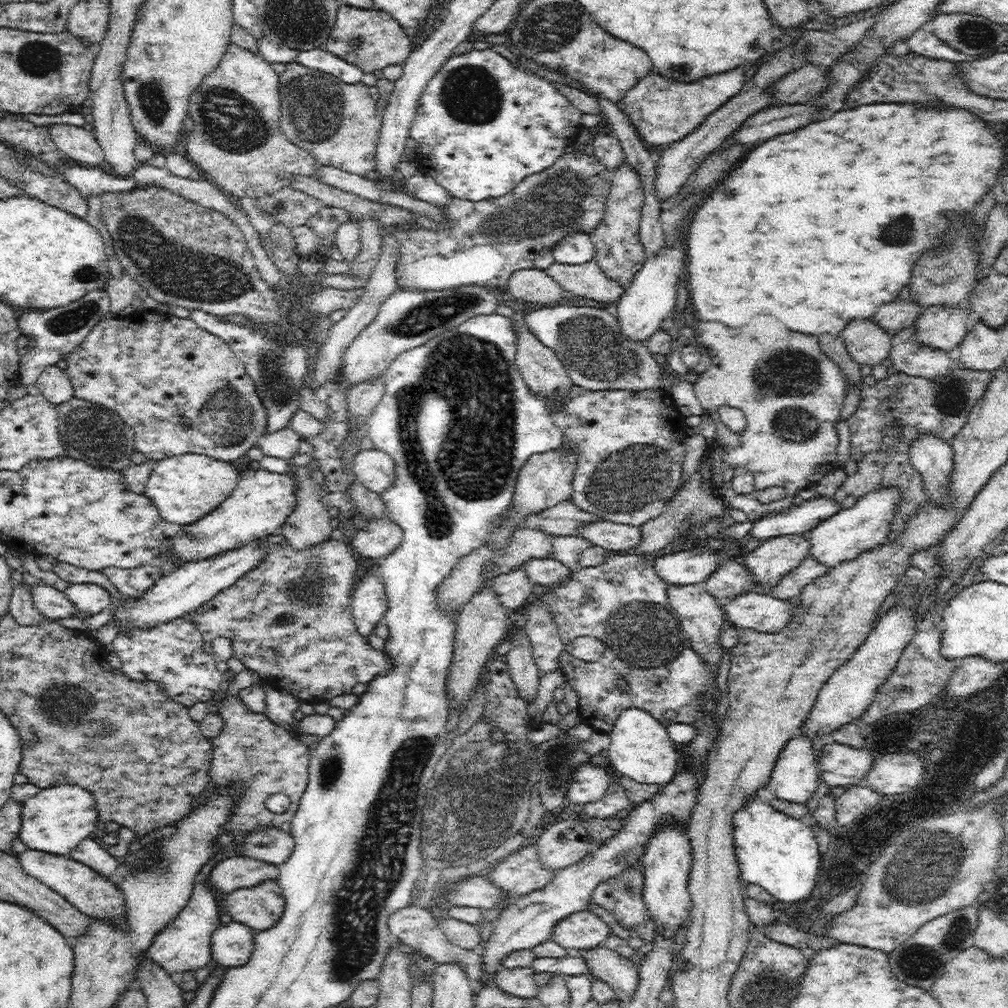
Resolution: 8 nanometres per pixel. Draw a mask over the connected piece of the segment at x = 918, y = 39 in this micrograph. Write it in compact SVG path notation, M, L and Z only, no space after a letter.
M923 27L914 30L912 36L906 39L908 47L913 54L924 56L932 59L946 60L950 62L964 62L976 60L968 54L956 51L954 48L948 46L943 40L940 40L930 27Z

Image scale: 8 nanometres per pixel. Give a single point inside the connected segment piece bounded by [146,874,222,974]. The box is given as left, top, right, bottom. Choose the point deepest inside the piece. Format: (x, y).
(184, 946)

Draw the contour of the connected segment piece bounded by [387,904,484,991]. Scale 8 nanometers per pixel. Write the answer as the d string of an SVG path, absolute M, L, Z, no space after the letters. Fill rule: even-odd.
M412 904L393 913L387 921L387 926L392 939L400 940L404 945L408 945L408 947L414 948L421 954L432 958L432 961L437 963L436 966L441 964L460 965L466 971L468 982L474 990L477 991L481 986L480 980L482 980L482 974L484 974L481 953L476 954L473 951L464 948L460 949L452 945L446 939L444 931L441 930L441 921L437 917L435 910L425 910Z

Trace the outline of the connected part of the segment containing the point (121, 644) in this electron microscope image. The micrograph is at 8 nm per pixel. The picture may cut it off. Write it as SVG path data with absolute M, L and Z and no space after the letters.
M182 616L147 629L119 631L109 647L120 659L123 674L136 682L164 685L170 699L190 708L197 702L217 698L216 691L225 685L224 674L216 669L217 657L204 650L202 633Z

